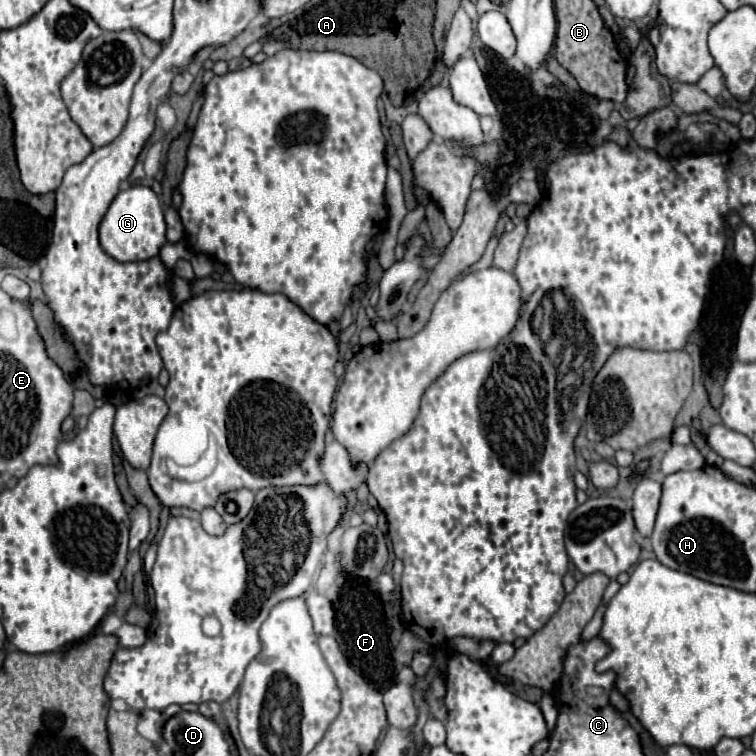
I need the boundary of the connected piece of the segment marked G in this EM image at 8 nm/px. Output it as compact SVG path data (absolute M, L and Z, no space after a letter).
M133 185L119 191L101 221L99 241L101 247L117 261L147 261L157 257L161 247L167 243L167 223L155 191L145 185Z

